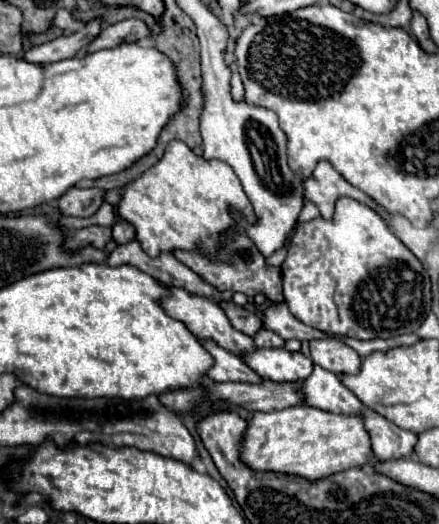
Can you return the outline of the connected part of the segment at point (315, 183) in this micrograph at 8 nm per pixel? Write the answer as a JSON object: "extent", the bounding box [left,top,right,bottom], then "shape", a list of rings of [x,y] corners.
{"extent":[302,161,376,219],"shape":[[[320,161],[312,171],[312,175],[302,181],[302,185],[304,185],[304,199],[312,201],[324,219],[332,217],[334,203],[338,197],[352,197],[376,209],[374,199],[370,199],[364,191],[350,185],[328,161]]]}

